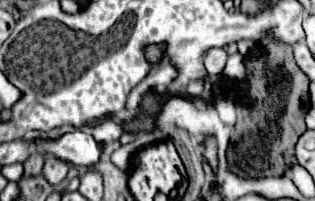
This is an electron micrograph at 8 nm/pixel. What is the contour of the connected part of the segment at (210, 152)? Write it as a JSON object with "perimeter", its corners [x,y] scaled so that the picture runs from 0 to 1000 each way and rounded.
{"perimeter":[[[660,672],[648,692],[648,801],[673,831],[673,851],[692,851],[692,721],[686,692],[673,672]]]}

